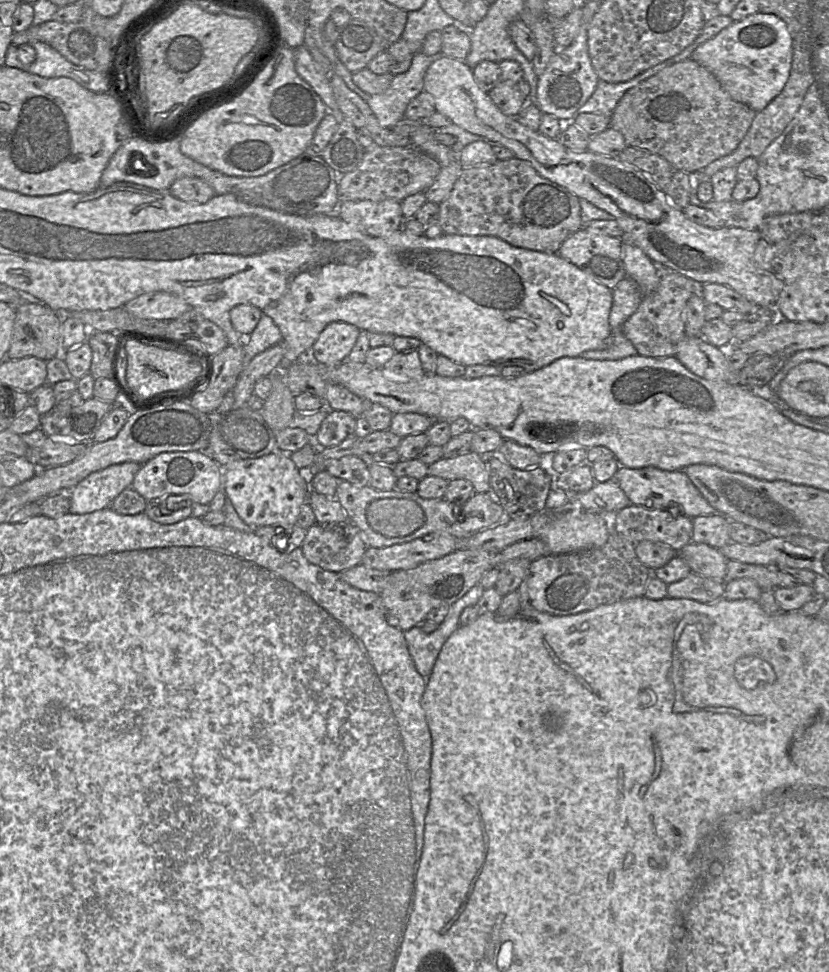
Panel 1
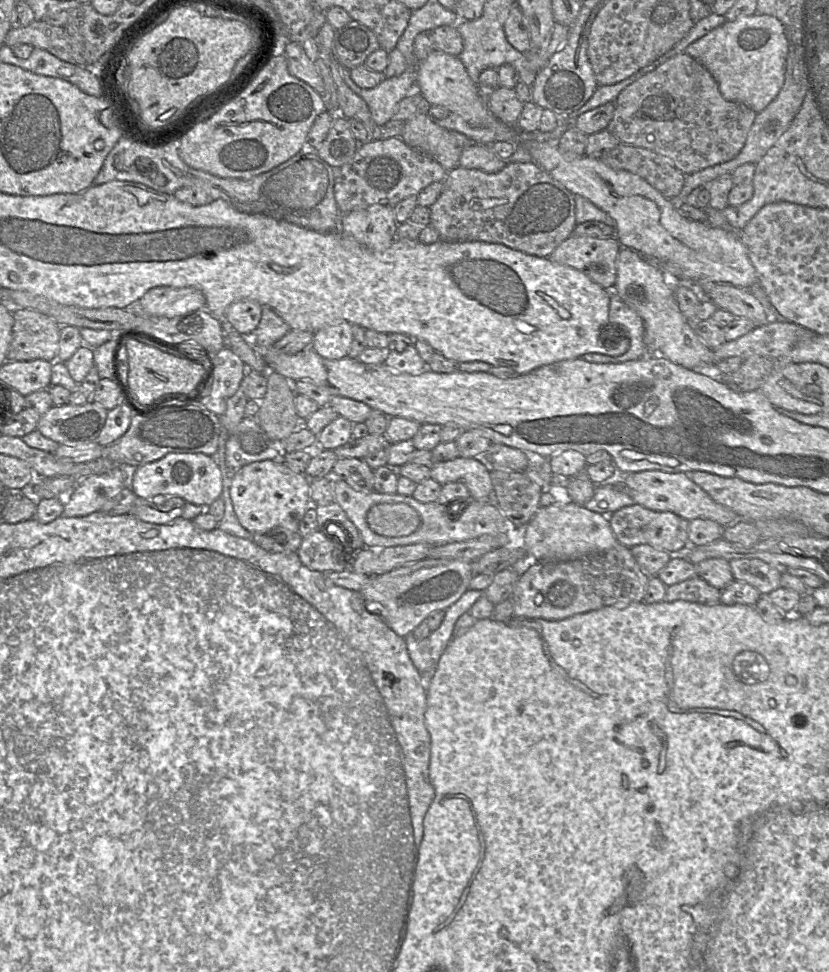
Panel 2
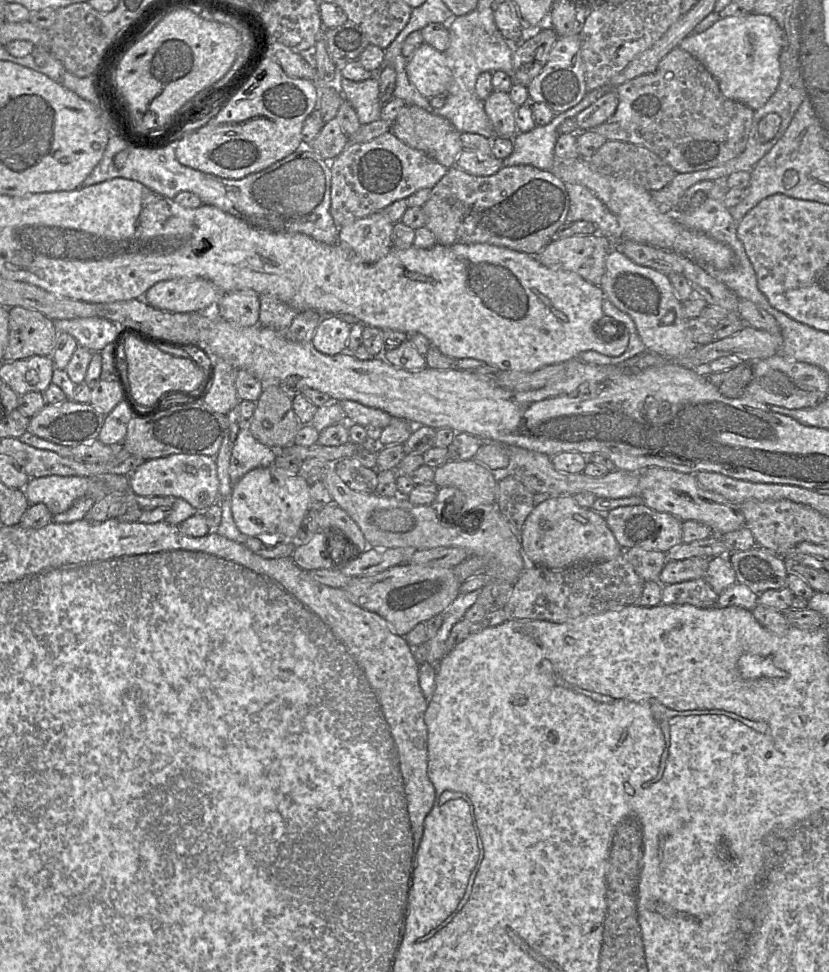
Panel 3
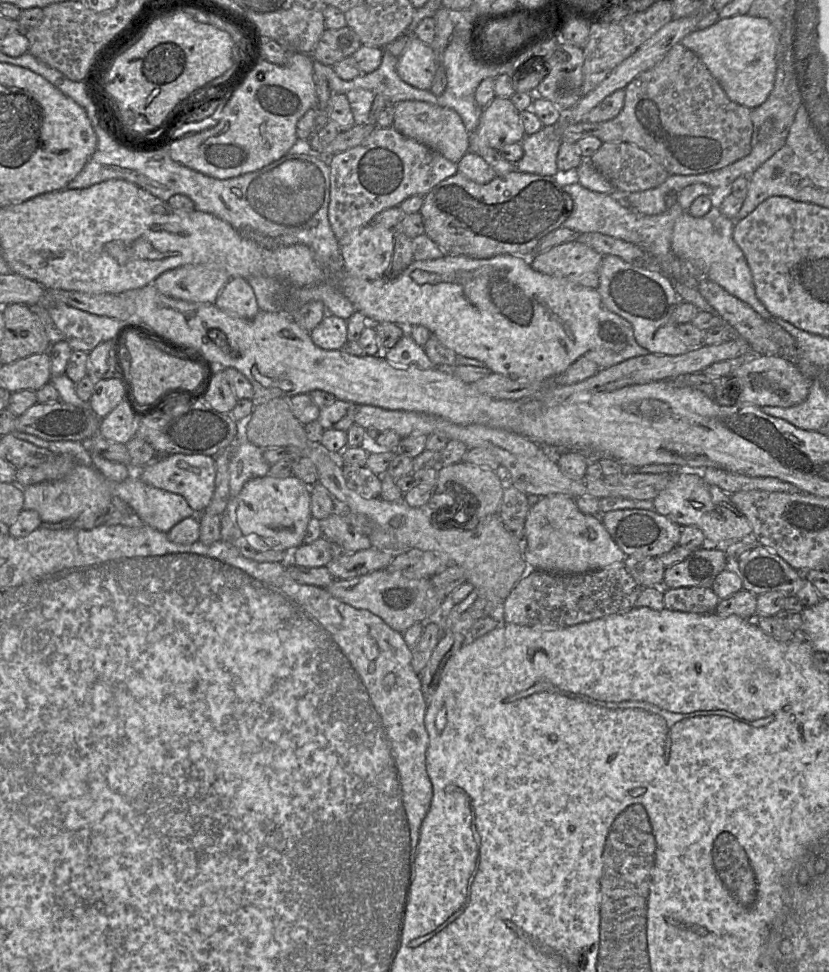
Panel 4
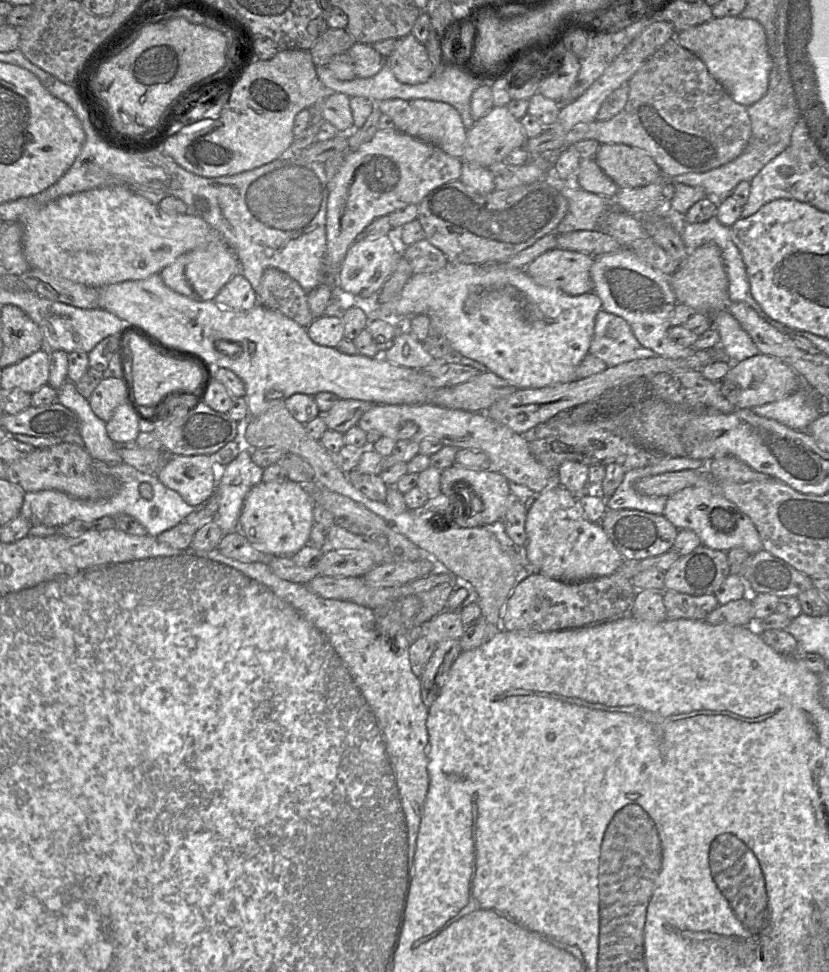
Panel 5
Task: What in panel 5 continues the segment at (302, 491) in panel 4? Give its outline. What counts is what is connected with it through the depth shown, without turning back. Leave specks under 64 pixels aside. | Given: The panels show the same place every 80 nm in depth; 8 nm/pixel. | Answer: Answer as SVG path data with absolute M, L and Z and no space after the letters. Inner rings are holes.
M288 479L261 482L247 494L239 518L239 530L258 550L275 556L291 556L307 544L315 524L314 500L307 486Z

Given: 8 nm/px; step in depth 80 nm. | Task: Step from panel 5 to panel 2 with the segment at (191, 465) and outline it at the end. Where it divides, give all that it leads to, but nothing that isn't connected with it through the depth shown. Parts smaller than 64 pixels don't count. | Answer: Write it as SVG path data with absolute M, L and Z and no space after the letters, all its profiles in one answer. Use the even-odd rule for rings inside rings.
M168 453L161 459L130 471L130 488L144 499L180 497L188 503L209 507L222 492L222 473L213 456L202 453Z

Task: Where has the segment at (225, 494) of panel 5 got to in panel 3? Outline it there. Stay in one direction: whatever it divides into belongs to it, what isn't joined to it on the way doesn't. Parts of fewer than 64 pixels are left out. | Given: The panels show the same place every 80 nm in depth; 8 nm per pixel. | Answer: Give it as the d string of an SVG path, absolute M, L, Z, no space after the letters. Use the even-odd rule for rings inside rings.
M243 424L235 440L230 459L229 475L232 485L234 486L253 469L273 465L277 455L277 450L258 442L247 424Z

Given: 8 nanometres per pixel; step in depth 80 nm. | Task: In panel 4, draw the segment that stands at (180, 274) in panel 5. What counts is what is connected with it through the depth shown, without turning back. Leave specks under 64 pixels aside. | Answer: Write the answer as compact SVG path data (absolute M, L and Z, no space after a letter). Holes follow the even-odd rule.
M189 264L159 275L153 285L162 294L193 303L215 303L230 280L228 272L218 264Z

